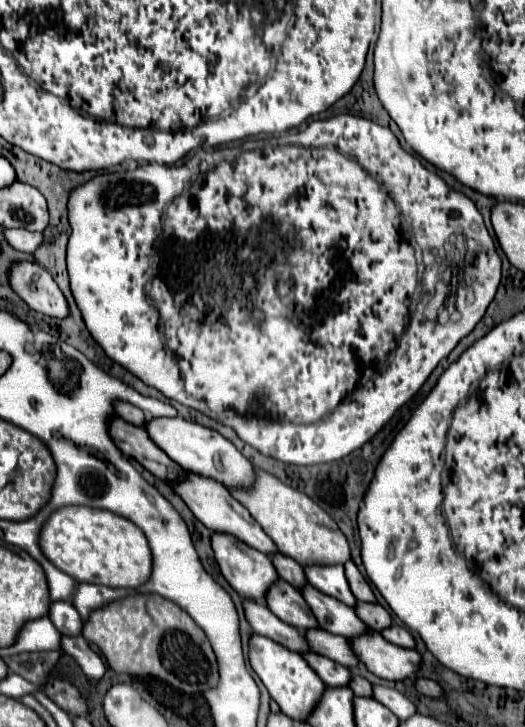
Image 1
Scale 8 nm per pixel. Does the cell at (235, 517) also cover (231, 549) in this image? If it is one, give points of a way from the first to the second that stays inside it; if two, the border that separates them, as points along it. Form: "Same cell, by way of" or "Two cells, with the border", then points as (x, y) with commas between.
Two cells, with the border (211, 532), (223, 532), (227, 535), (235, 536), (235, 539), (246, 543), (247, 547), (255, 548), (255, 551), (260, 551), (263, 555), (269, 555)

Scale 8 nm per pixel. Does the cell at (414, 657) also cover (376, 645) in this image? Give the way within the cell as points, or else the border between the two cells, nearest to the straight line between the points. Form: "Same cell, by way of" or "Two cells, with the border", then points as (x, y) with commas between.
Same cell, by way of (395, 653)

